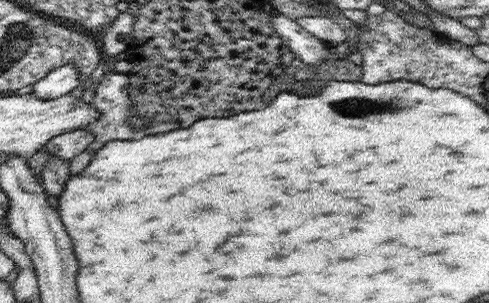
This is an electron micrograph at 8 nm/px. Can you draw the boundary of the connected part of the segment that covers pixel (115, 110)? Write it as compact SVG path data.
M112 71L111 73L105 74L101 82L92 88L91 93L88 95L88 100L98 110L100 116L98 116L97 122L88 124L85 129L93 133L95 138L81 154L78 154L74 159L70 160L71 174L81 172L91 162L95 150L102 148L106 142L110 140L129 140L133 136L135 130L128 123L132 108L132 100L130 99L128 89L129 83L130 78L128 73Z

